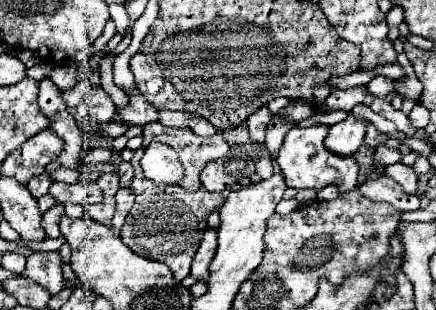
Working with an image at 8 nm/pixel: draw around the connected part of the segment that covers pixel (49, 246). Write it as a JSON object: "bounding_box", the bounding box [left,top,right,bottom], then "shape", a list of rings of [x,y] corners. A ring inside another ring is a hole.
{"bounding_box":[17,237,65,251],"shape":[[[57,237],[57,239],[45,239],[45,241],[41,241],[41,243],[27,243],[27,241],[17,241],[19,245],[25,245],[25,247],[29,247],[29,249],[33,249],[33,251],[59,251],[61,249],[61,245],[65,243],[65,237]]]}

